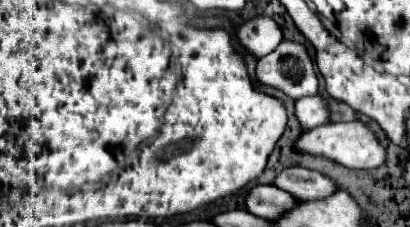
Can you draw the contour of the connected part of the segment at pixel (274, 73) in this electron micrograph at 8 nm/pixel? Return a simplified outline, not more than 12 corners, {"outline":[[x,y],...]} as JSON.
{"outline":[[281,41],[255,79],[293,101],[317,95],[301,43]]}

